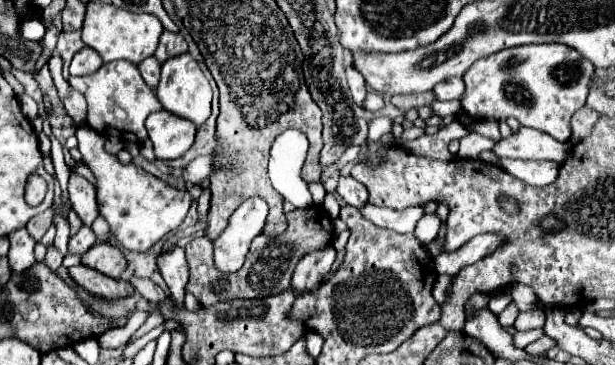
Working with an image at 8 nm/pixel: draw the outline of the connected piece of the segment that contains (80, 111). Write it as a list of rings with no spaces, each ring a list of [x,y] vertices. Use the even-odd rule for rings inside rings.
[[[52,57],[52,59],[48,61],[48,65],[50,65],[50,71],[54,73],[54,83],[56,83],[60,101],[64,103],[68,115],[74,119],[74,123],[76,123],[78,127],[86,125],[86,99],[82,99],[82,95],[80,95],[78,91],[70,89],[68,81],[60,75],[60,67],[62,67],[60,59]]]

